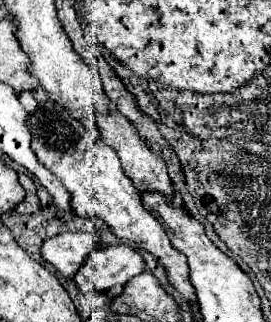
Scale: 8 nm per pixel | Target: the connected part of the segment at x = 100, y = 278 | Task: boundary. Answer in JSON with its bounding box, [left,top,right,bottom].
[74,244,146,294]

